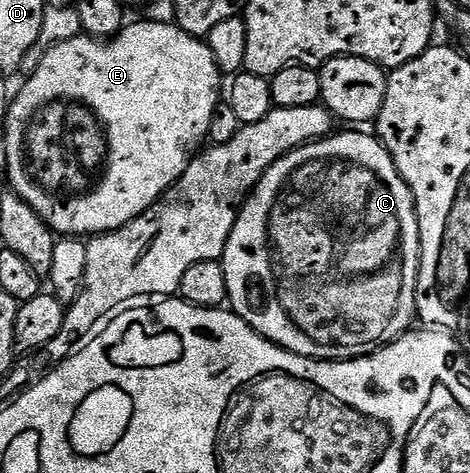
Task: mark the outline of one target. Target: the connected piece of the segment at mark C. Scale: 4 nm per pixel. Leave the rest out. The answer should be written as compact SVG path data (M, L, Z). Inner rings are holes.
M348 128L345 130L348 130L345 134L333 132L326 138L318 138L315 142L308 142L306 145L298 147L297 150L291 150L286 156L279 158L276 163L260 177L258 184L253 188L252 193L249 194L247 202L244 203L242 213L236 217L236 223L228 237L228 243L224 249L224 257L222 259L224 271L226 272L228 302L234 313L236 313L239 318L244 319L256 333L261 334L263 338L270 339L274 345L280 346L283 350L289 350L290 352L301 354L307 358L319 358L321 360L347 360L363 355L373 348L379 348L394 341L395 338L399 338L401 334L405 333L405 331L413 325L414 319L416 318L416 277L418 276L418 268L420 267L420 233L418 232L418 216L416 215L416 205L412 199L412 193L406 184L406 180L402 180L402 176L390 156L390 152L380 143L375 133L368 132L368 134L359 134L359 132L356 131L359 129L356 128Z

